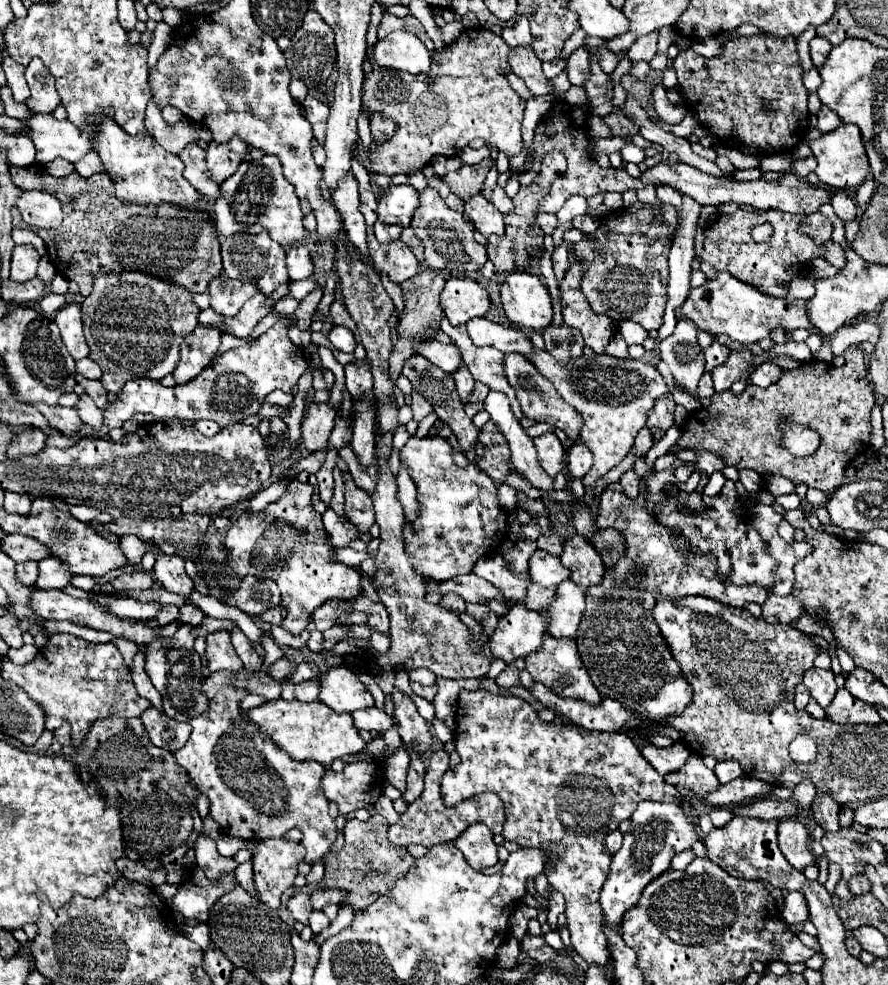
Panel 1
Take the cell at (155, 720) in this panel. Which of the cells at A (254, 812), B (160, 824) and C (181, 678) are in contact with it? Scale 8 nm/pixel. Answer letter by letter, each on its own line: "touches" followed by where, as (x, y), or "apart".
A: touches (187, 739)
B: touches (149, 737)
C: touches (172, 717)

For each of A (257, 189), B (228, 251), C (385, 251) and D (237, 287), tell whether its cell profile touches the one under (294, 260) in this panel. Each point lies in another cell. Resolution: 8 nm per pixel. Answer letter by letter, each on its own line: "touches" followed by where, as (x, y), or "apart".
A: touches (296, 244)
B: touches (286, 266)
C: apart
D: apart

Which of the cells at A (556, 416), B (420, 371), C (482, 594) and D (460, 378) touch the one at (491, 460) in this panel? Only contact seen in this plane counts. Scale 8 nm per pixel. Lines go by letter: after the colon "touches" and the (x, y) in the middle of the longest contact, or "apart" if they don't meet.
A: apart
B: touches (477, 439)
C: apart
D: apart

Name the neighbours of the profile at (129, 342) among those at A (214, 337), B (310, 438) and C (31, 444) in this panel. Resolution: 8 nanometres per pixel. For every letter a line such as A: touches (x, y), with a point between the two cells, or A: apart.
A: touches (180, 346)
B: apart
C: apart

